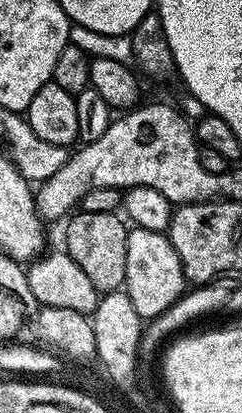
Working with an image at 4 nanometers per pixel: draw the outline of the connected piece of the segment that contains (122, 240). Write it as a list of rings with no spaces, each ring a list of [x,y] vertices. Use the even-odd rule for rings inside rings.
[[[77,211],[64,222],[64,225],[64,252],[68,253],[71,259],[75,259],[75,263],[79,263],[79,268],[87,274],[87,279],[91,279],[91,287],[95,287],[98,294],[101,295],[118,292],[124,286],[127,275],[129,229],[126,222],[117,213],[82,213]]]

